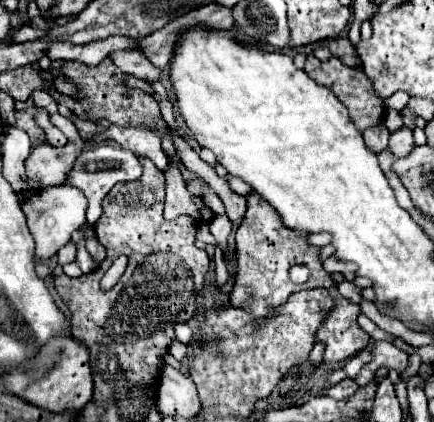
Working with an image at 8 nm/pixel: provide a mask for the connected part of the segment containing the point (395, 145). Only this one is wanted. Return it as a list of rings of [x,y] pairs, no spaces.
[[[403,126],[403,128],[391,132],[391,136],[389,136],[389,150],[391,150],[395,156],[401,156],[401,154],[405,154],[405,152],[411,152],[413,146],[415,146],[415,142],[413,142],[411,128]]]

